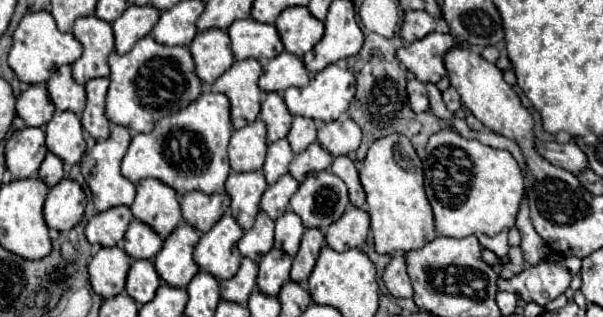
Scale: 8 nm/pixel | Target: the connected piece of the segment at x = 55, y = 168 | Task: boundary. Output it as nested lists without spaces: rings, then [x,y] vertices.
[[[47,153],[47,157],[45,157],[45,161],[41,163],[41,169],[39,169],[39,179],[45,183],[45,185],[49,185],[49,187],[53,187],[53,185],[57,185],[61,179],[63,179],[63,161],[57,157],[57,155],[51,155],[51,153]]]

